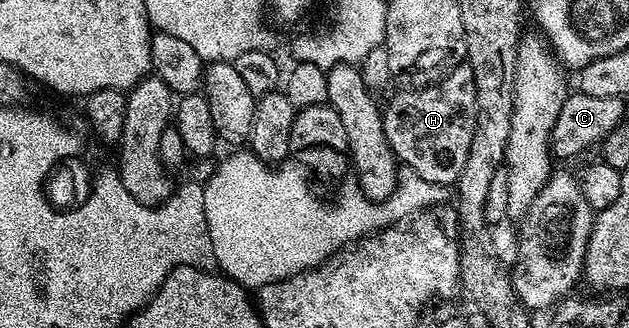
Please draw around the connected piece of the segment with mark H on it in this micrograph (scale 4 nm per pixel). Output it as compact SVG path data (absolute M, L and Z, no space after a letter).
M465 60L452 66L443 77L430 84L420 85L415 90L403 90L388 100L382 107L385 140L391 145L396 159L406 169L417 172L421 180L429 180L429 184L437 184L444 188L454 187L461 176L461 168L465 168L465 159L469 157L469 144L473 144L473 128L477 112L477 88L473 80L473 68Z

